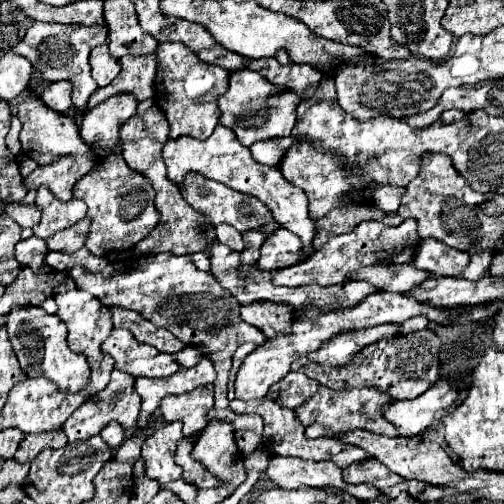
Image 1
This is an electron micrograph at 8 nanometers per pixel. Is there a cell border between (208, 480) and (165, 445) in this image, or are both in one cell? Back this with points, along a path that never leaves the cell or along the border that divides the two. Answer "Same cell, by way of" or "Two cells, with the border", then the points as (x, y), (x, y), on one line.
Two cells, with the border (180, 479), (183, 473), (183, 469), (175, 462), (174, 457), (176, 454), (176, 449), (179, 440), (182, 440), (184, 437)

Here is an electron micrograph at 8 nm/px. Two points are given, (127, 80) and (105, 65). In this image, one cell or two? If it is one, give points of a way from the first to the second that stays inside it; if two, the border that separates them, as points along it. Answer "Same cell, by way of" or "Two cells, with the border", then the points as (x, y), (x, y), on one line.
Two cells, with the border (100, 87), (108, 86), (119, 75), (119, 72), (121, 71), (119, 61)

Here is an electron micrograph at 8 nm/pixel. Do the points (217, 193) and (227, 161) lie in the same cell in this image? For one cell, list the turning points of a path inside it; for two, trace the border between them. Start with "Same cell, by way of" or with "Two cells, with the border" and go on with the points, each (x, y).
Two cells, with the border (179, 185), (183, 183), (183, 178), (189, 172), (200, 172), (203, 176), (215, 182), (225, 184), (225, 186), (237, 192), (250, 194), (258, 198)

